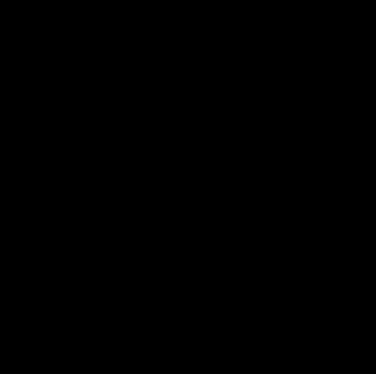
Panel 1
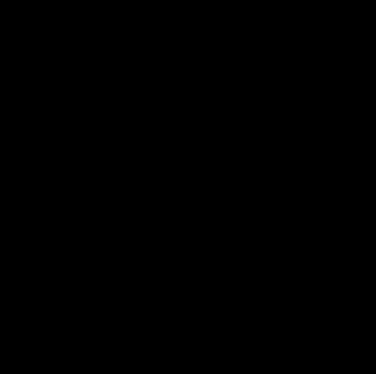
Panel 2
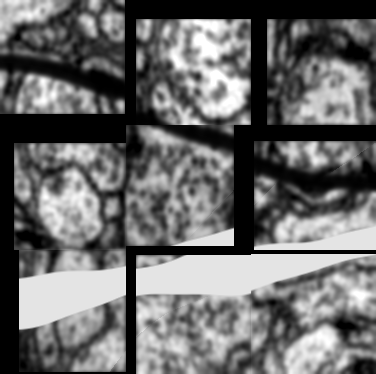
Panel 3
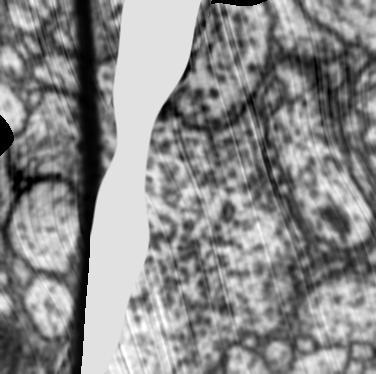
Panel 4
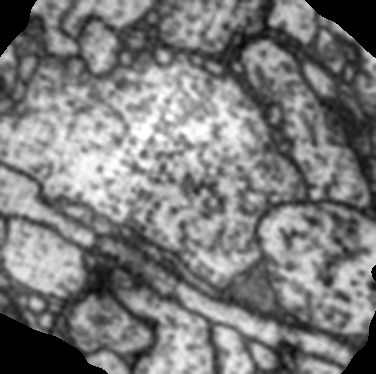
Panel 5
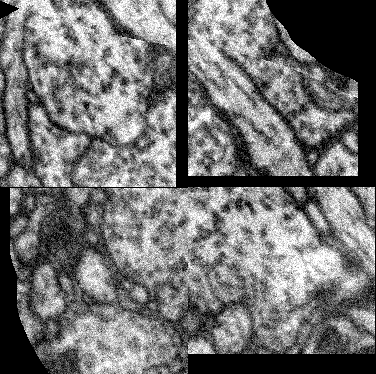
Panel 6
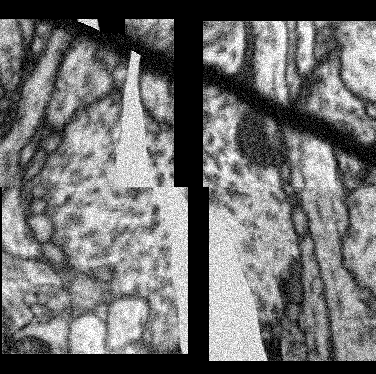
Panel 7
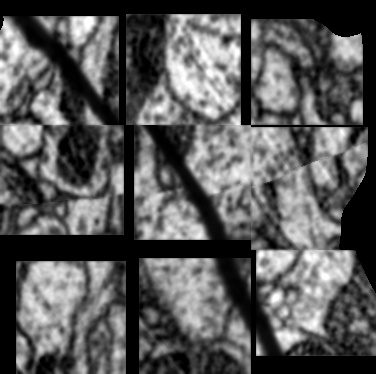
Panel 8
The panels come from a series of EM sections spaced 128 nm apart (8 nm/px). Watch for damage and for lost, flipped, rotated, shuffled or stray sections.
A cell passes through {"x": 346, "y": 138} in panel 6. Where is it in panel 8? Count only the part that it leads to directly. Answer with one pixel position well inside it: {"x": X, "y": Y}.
{"x": 27, "y": 213}

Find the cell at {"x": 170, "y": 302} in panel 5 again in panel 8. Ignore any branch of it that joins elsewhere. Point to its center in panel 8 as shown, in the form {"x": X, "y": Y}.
{"x": 76, "y": 152}

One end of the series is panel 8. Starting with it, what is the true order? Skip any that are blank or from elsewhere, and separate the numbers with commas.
8, 7, 6, 5, 4, 3

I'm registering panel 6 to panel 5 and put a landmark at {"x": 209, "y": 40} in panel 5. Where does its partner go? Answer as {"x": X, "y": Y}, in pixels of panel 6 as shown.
{"x": 136, "y": 320}

